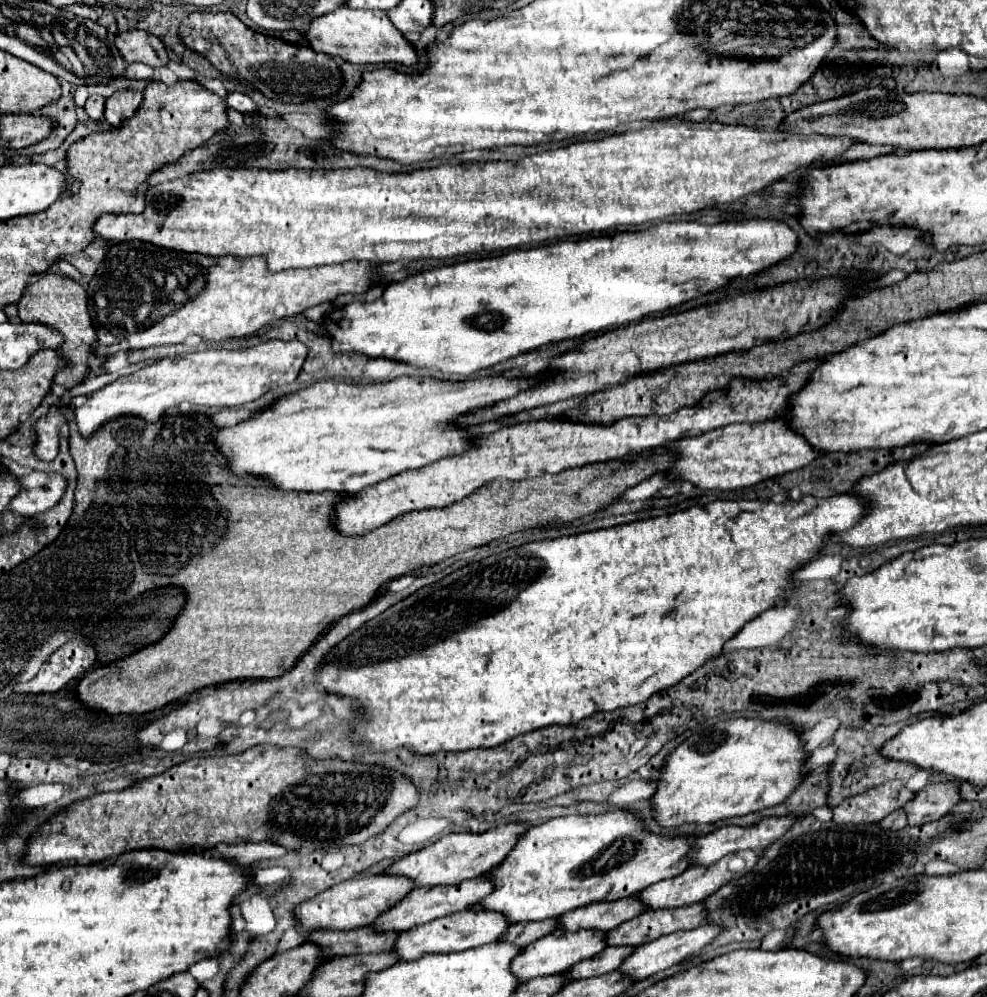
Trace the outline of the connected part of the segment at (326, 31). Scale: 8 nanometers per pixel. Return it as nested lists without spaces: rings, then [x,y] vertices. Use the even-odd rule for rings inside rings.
[[[338,7],[336,11],[314,19],[308,25],[308,29],[302,31],[302,35],[314,51],[340,57],[356,65],[402,63],[406,67],[412,67],[418,61],[414,47],[402,37],[402,33],[396,27],[392,27],[384,11],[362,11],[362,9]]]

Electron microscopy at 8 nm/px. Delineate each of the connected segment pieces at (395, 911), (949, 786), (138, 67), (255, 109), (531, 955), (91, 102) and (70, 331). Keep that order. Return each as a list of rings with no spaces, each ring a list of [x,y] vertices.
[[[478,877],[478,879],[468,879],[464,883],[458,885],[446,885],[446,887],[416,887],[410,891],[410,895],[406,895],[402,901],[398,901],[394,907],[390,907],[388,911],[384,911],[380,915],[378,921],[374,921],[370,927],[374,931],[384,931],[384,933],[400,933],[418,925],[424,925],[436,917],[444,917],[462,909],[468,909],[472,903],[480,901],[482,897],[486,897],[488,893],[492,893],[492,883],[486,877]]]
[[[950,781],[932,783],[924,789],[914,793],[914,799],[906,803],[904,813],[908,817],[908,825],[924,825],[930,821],[942,819],[946,813],[952,811],[952,807],[960,801],[958,785]]]
[[[134,63],[134,65],[128,65],[126,71],[124,71],[124,77],[126,79],[152,79],[154,75],[154,69],[148,67],[148,65],[142,65],[142,63]]]
[[[238,91],[228,93],[226,103],[228,103],[230,109],[234,109],[234,111],[238,111],[242,115],[260,115],[260,107],[254,105],[254,101],[244,93],[238,93]]]
[[[554,931],[542,939],[526,945],[526,951],[522,951],[522,955],[518,955],[518,959],[514,959],[514,963],[510,963],[510,967],[514,967],[514,975],[518,975],[518,979],[522,979],[522,981],[530,981],[530,979],[542,977],[542,975],[558,975],[558,973],[570,969],[574,963],[598,955],[606,947],[604,935],[606,933],[602,933],[602,931],[578,931],[578,933]]]
[[[92,95],[88,101],[86,101],[86,111],[88,111],[88,115],[90,115],[90,119],[96,119],[96,121],[100,121],[102,117],[104,117],[104,103],[106,103],[106,99],[104,97],[100,97],[100,95]]]
[[[54,273],[38,275],[36,283],[30,283],[24,289],[24,295],[16,307],[18,307],[18,317],[24,323],[44,323],[64,335],[60,355],[66,361],[66,365],[60,367],[60,371],[56,371],[54,381],[66,387],[74,387],[82,383],[88,371],[88,357],[92,357],[92,343],[96,339],[86,307],[86,291],[82,289],[82,285],[78,285],[74,279],[60,277]]]

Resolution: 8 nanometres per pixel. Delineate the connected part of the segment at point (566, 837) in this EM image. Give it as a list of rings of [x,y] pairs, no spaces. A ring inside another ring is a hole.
[[[620,809],[602,815],[556,817],[546,823],[530,827],[526,835],[522,835],[522,841],[518,839],[514,851],[510,851],[510,855],[506,855],[506,859],[498,867],[486,871],[490,879],[498,879],[498,891],[482,899],[478,907],[470,909],[498,911],[506,919],[510,919],[510,923],[522,923],[522,921],[542,921],[550,917],[554,919],[566,911],[584,907],[586,903],[632,897],[652,883],[680,875],[688,867],[690,843],[692,839],[688,837],[664,837],[644,831],[636,815]]]

